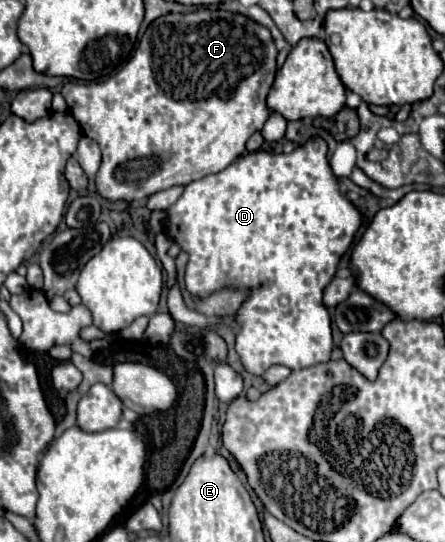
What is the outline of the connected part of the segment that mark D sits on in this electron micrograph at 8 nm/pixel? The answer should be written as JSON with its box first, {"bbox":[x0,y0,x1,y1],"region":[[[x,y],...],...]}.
{"bbox":[164,136,362,376],"region":[[[320,136],[308,138],[304,146],[290,154],[248,152],[222,172],[190,182],[176,204],[166,208],[164,234],[190,256],[184,276],[188,292],[192,296],[210,296],[222,288],[246,288],[250,292],[234,314],[234,320],[240,324],[236,354],[244,368],[256,376],[274,364],[294,370],[330,360],[332,320],[322,302],[322,292],[334,278],[340,258],[350,248],[362,224],[362,214],[340,192],[326,154],[328,144]]]}

